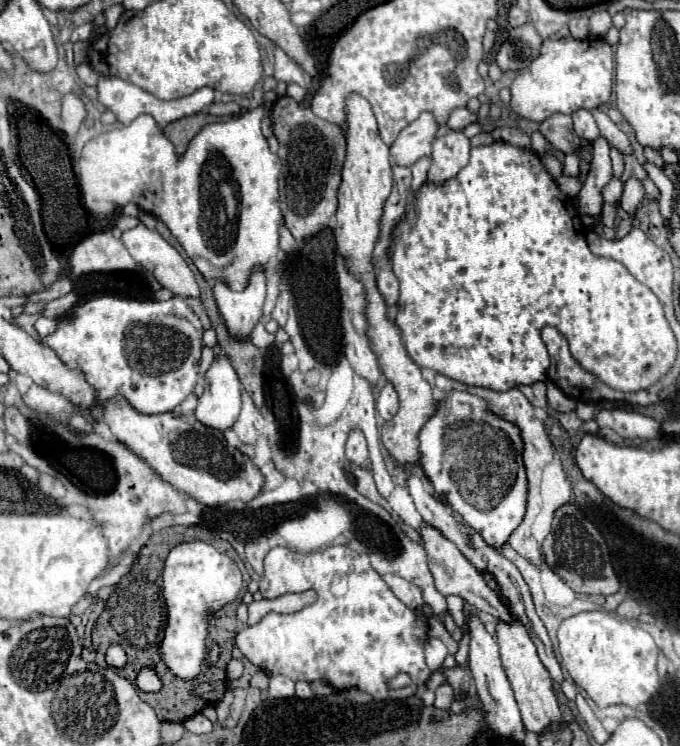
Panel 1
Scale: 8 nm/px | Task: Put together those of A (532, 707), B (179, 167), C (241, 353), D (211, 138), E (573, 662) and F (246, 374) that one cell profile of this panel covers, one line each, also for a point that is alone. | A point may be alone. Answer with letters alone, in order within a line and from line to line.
A
B D
C F
E

